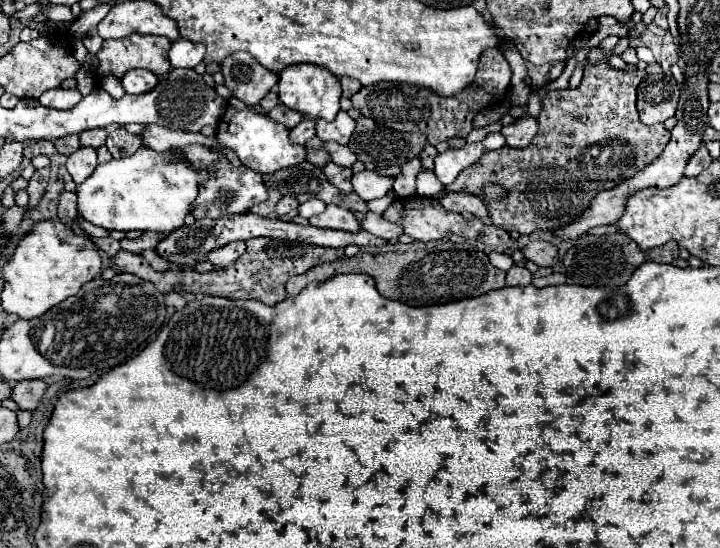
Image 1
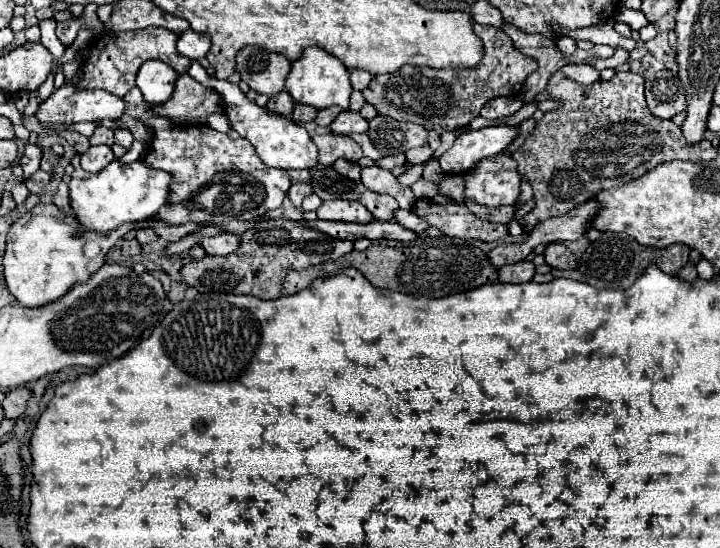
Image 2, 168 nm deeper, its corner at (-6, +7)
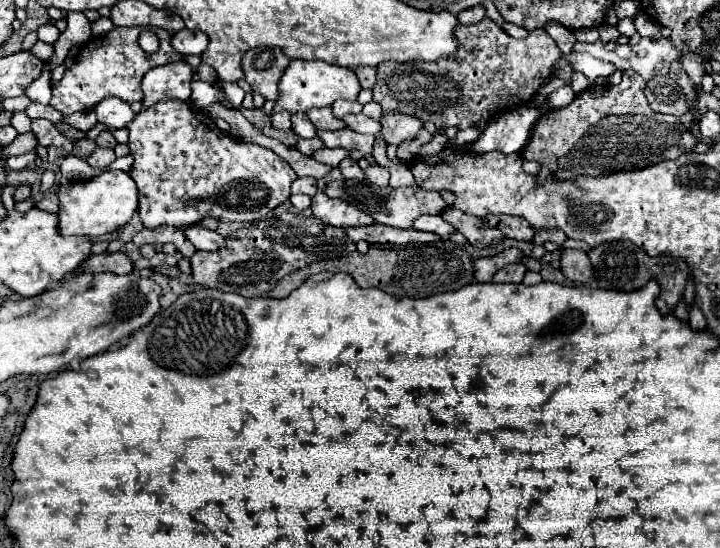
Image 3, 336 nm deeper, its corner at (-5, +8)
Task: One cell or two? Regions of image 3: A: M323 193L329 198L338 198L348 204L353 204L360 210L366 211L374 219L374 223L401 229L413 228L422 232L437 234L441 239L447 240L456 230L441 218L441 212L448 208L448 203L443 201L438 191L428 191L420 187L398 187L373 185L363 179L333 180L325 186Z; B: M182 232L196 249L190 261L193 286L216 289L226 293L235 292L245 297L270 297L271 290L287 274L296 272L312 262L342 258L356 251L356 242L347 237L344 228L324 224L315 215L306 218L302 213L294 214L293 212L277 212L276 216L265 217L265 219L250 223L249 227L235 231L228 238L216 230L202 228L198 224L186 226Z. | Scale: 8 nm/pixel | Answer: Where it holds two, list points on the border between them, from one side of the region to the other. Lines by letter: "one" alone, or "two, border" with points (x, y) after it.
A: two, border (440, 215), (426, 213), (418, 215), (412, 221), (412, 226)
B: two, border (227, 238), (224, 245), (214, 251), (196, 251)

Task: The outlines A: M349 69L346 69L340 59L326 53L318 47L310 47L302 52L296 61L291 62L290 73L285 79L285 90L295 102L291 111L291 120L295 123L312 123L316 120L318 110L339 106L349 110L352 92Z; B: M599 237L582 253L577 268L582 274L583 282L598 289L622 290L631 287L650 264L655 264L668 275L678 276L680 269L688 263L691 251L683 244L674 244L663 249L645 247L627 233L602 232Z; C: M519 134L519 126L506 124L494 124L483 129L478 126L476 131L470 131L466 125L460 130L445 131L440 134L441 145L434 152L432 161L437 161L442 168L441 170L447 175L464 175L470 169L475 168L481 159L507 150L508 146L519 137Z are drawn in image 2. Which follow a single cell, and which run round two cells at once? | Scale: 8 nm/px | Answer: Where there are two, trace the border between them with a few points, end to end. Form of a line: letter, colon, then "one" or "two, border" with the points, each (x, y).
A: two, border (295, 104), (310, 104), (319, 109)
B: one
C: two, border (469, 131), (461, 134), (437, 161)

